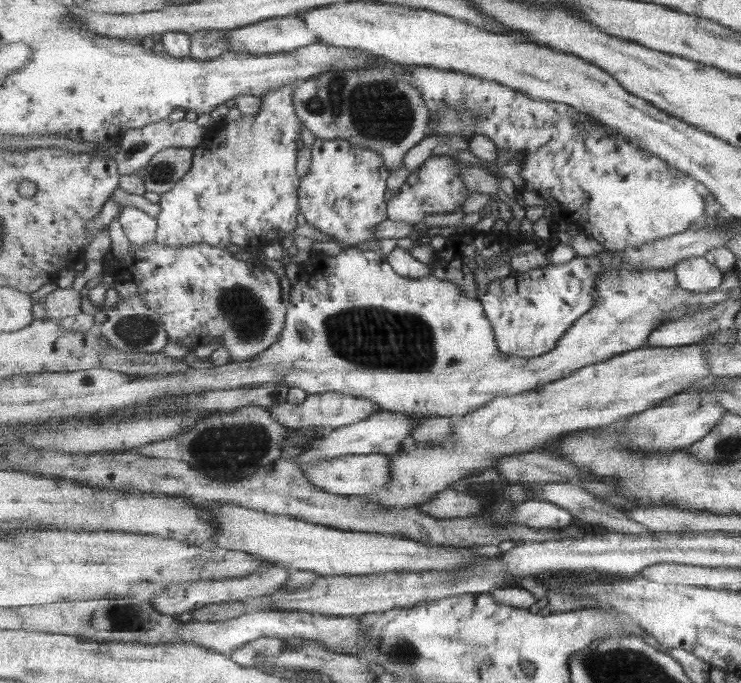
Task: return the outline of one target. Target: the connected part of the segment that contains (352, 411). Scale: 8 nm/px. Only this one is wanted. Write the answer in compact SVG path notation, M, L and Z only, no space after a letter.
M333 391L308 394L300 404L283 402L268 408L273 413L274 419L282 422L283 426L288 429L323 426L332 430L342 426L349 426L361 420L367 420L373 414L381 411L380 404L373 402L371 399Z

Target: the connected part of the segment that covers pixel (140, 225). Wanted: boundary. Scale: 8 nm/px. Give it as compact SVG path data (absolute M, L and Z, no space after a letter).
M124 207L119 222L131 243L147 244L156 240L158 219L149 216L137 207Z

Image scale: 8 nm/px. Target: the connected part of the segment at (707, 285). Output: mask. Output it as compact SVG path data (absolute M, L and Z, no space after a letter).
M695 256L682 260L673 268L681 288L692 293L710 292L723 284L723 271L711 264L707 257Z

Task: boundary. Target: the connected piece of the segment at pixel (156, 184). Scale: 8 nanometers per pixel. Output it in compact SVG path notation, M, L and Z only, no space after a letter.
M167 148L158 152L143 177L147 191L158 195L169 192L193 166L193 148Z

